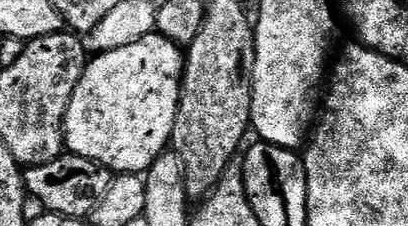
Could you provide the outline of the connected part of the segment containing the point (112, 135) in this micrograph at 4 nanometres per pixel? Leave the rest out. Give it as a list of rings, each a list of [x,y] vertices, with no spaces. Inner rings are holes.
[[[157,31],[137,39],[137,43],[129,43],[129,47],[94,54],[73,91],[73,99],[69,99],[63,124],[66,152],[96,161],[115,175],[146,174],[149,166],[168,148],[173,123],[177,119],[184,60],[184,50]]]

